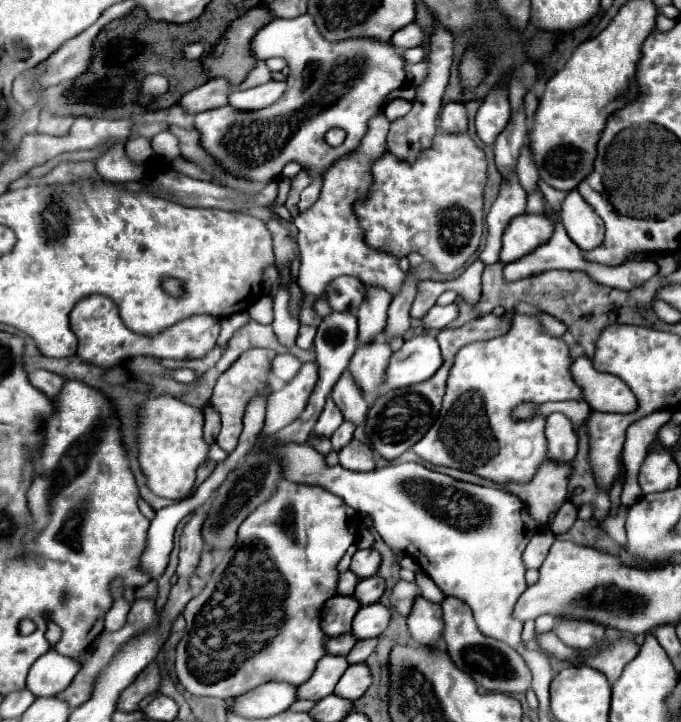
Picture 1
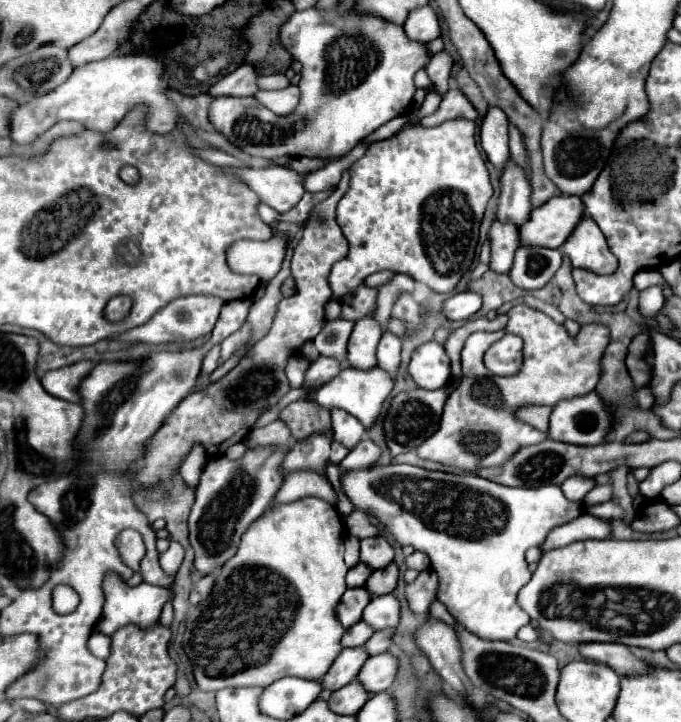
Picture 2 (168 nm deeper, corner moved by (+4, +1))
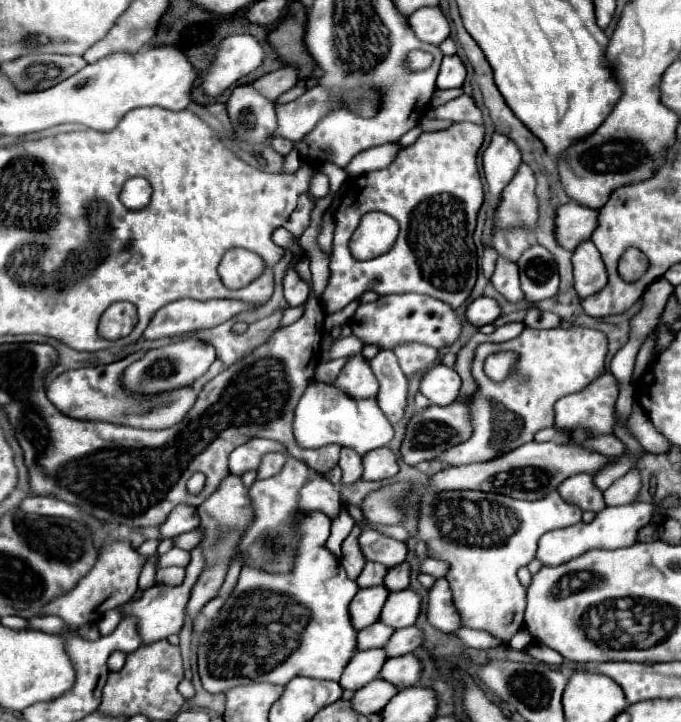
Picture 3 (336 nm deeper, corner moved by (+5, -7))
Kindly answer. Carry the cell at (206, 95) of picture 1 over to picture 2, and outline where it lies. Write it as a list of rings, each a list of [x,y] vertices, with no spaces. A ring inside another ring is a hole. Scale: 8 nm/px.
[[[242,64],[234,72],[226,74],[220,82],[210,86],[210,90],[206,94],[212,98],[218,98],[218,96],[252,96],[258,90],[256,78],[258,76],[254,74],[254,68],[248,64]]]

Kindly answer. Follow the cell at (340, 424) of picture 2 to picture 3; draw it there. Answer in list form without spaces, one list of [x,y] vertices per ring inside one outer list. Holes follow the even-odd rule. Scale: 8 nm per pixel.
[[[349,448],[341,450],[339,468],[341,468],[341,472],[343,472],[343,476],[341,476],[341,484],[343,484],[343,486],[351,486],[351,484],[355,484],[357,480],[361,480],[363,464],[361,464],[359,456],[355,456],[355,452],[351,452]]]

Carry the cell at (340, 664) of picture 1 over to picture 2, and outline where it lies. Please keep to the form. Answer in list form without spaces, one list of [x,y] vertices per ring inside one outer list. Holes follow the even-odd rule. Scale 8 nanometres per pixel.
[[[344,648],[340,652],[340,656],[332,662],[328,672],[320,678],[320,686],[324,690],[334,692],[334,690],[350,684],[356,678],[362,664],[366,662],[366,658],[368,658],[368,654],[364,652],[364,648]]]

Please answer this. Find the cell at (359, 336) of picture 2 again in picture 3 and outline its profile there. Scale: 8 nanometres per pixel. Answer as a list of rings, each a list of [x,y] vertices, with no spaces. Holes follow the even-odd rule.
[[[351,356],[343,372],[331,384],[355,400],[375,398],[379,390],[379,382],[371,376],[371,368],[363,356]]]

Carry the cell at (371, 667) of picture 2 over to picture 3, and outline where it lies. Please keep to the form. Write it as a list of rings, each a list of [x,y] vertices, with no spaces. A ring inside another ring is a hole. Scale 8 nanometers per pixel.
[[[403,654],[397,658],[389,658],[379,678],[391,680],[393,684],[399,684],[399,688],[407,688],[419,684],[421,672],[423,672],[421,660],[415,654]]]

